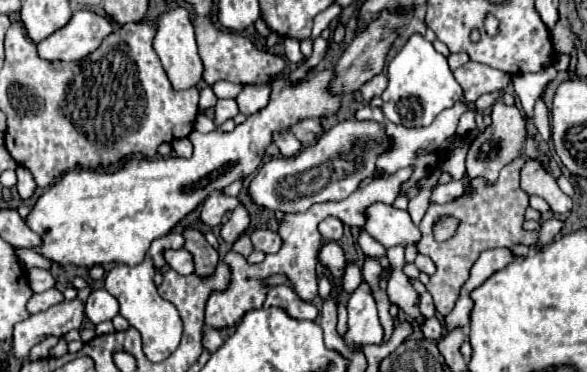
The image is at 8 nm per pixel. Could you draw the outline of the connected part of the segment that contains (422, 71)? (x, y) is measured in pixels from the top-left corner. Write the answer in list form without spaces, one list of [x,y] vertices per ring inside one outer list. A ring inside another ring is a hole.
[[[413,35],[405,43],[405,47],[395,55],[395,59],[387,67],[387,77],[389,77],[389,85],[381,95],[381,99],[383,99],[381,109],[383,109],[383,115],[395,125],[425,127],[443,109],[453,107],[463,97],[463,89],[455,81],[455,77],[453,77],[453,73],[451,73],[451,69],[447,65],[447,59],[441,53],[437,53],[433,49],[433,45],[429,41],[425,41],[421,35]],[[405,101],[409,103],[411,111],[415,107],[415,119],[411,119],[411,121],[403,117]]]

